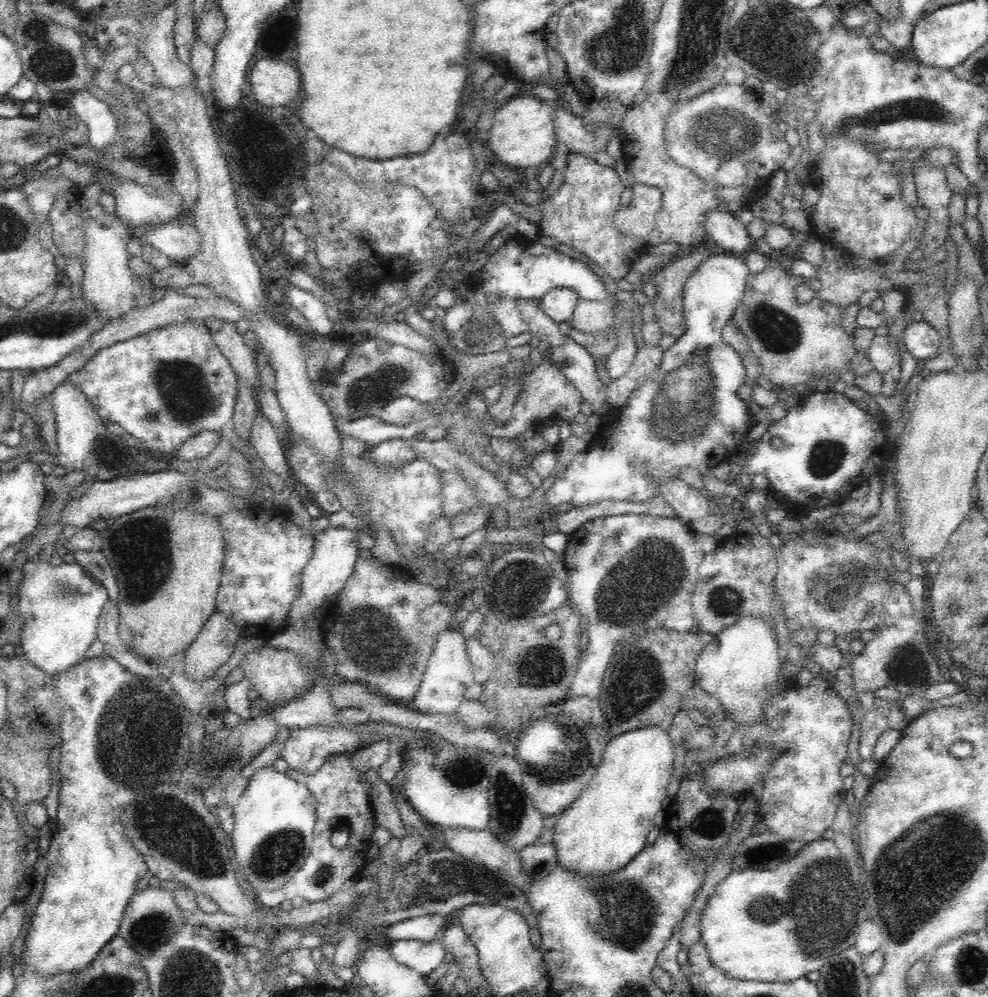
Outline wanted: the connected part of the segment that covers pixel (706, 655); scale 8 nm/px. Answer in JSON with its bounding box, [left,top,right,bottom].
[695,617,785,724]

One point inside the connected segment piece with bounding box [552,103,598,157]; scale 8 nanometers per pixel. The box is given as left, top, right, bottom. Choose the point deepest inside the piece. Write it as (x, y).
(569, 128)

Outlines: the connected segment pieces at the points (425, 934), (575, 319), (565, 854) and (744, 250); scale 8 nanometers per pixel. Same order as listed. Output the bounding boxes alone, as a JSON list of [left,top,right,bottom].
[[387,915,444,941],[572,298,615,333],[553,727,675,878],[705,212,751,256]]

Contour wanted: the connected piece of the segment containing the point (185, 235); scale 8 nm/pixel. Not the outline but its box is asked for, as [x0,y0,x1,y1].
[136,215,202,261]

